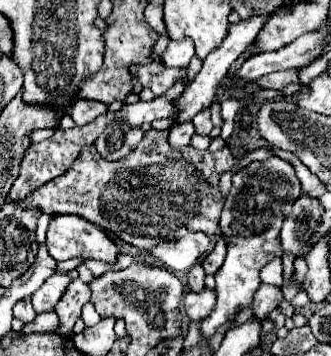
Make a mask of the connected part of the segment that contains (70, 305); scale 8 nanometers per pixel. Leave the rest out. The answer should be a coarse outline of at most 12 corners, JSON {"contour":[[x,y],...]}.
{"contour":[[79,278],[67,286],[55,308],[59,334],[75,336],[73,326],[91,292]]}

